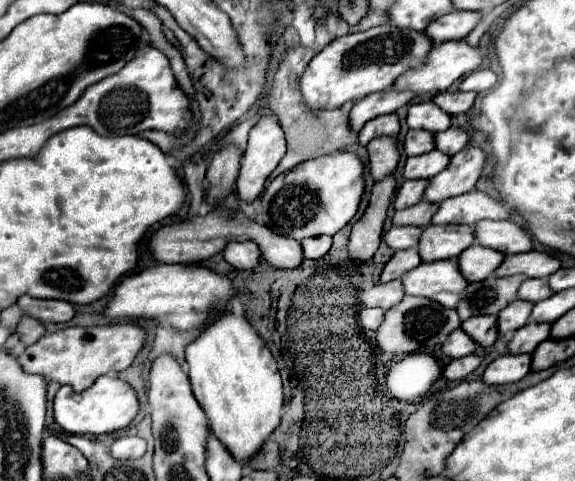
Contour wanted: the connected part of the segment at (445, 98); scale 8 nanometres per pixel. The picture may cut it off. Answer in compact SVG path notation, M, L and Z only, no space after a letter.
M456 91L456 93L438 93L434 95L434 103L446 111L448 115L460 115L460 113L466 113L472 105L474 105L474 99L476 99L476 93L470 91L470 93L462 93L462 91Z

